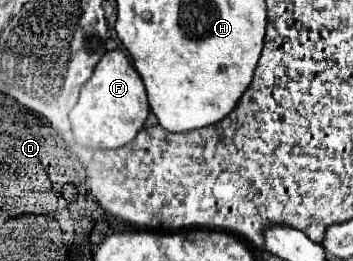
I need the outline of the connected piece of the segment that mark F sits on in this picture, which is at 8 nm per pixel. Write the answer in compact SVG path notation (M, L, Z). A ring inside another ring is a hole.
M108 51L94 69L94 75L84 83L78 103L70 109L68 119L72 127L72 139L78 147L78 157L88 169L96 151L112 151L130 143L144 127L150 113L145 86L124 51Z

